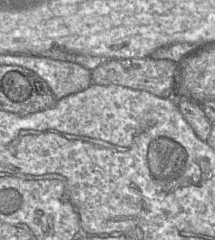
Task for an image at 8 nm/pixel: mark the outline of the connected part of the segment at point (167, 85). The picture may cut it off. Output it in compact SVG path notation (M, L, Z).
M150 56L138 59L107 60L91 70L91 83L119 85L148 91L160 98L172 98L175 69L174 61L156 60Z

